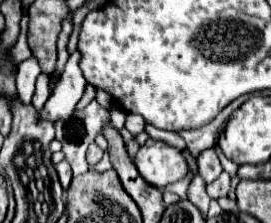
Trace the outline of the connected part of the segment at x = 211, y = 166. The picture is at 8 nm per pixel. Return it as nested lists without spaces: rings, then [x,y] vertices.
[[[213,148],[205,150],[199,160],[197,160],[197,166],[199,166],[199,176],[205,180],[205,184],[211,184],[221,172],[223,172],[223,166],[215,154]]]

